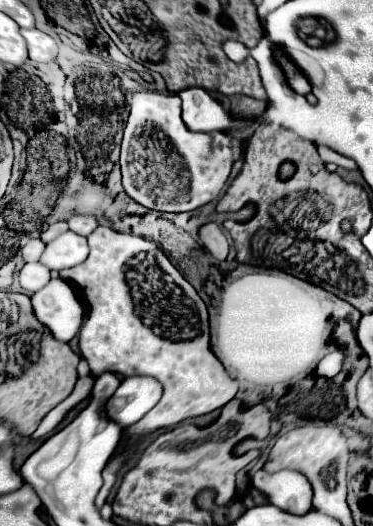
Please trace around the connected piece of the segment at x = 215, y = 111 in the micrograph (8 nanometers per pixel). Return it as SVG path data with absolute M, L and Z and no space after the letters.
M188 88L178 94L182 98L182 120L192 132L210 132L222 128L242 128L252 120L234 120L220 102L202 88Z

